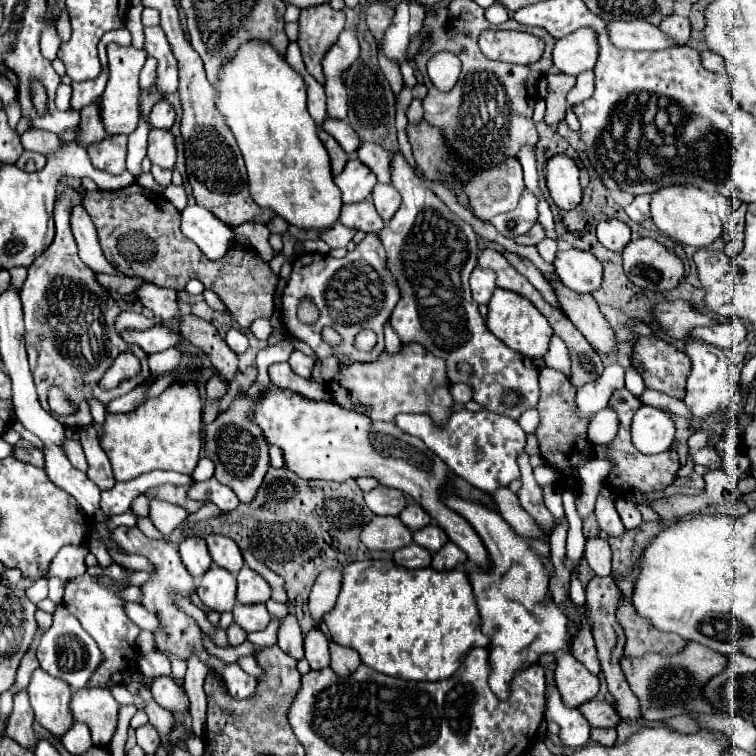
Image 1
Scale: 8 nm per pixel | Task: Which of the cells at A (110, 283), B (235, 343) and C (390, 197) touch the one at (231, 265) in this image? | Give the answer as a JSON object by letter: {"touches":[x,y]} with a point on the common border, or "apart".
{"A":{"touches":[135,275]},"B":{"touches":[241,329]},"C":"apart"}

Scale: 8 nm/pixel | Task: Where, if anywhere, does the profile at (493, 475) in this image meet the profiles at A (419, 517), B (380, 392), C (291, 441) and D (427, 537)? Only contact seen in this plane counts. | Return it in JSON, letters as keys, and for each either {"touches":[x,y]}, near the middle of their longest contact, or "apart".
{"A":"apart","B":{"touches":[427,415]},"C":{"touches":[426,446]},"D":"apart"}

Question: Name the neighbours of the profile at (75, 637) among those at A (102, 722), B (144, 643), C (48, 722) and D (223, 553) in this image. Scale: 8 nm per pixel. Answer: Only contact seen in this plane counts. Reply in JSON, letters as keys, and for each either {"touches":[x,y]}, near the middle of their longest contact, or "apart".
{"A":{"touches":[79,688]},"B":"apart","C":{"touches":[57,678]},"D":"apart"}

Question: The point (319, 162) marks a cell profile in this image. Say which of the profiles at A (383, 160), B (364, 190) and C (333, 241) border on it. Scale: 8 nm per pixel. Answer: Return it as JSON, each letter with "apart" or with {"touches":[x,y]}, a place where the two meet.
{"A":"apart","B":{"touches":[339,189]},"C":{"touches":[331,226]}}

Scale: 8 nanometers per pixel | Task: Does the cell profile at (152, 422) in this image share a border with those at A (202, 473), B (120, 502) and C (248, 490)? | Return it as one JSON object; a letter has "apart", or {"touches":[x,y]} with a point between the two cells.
{"A":{"touches":[196,464]},"B":{"touches":[153,470]},"C":{"touches":[202,442]}}

